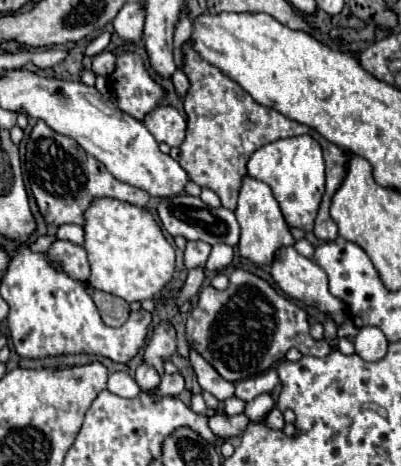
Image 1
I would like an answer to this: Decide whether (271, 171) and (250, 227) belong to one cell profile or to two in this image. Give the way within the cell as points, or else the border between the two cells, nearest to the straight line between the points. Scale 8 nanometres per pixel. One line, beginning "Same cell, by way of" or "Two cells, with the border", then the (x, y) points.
Two cells, with the border (248, 175), (255, 178), (255, 180), (268, 183), (272, 188), (273, 196), (279, 202), (287, 224), (292, 227)

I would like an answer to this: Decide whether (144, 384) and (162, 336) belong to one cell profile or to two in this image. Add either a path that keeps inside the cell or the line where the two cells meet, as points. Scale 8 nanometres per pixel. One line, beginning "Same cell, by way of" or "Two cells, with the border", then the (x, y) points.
Two cells, with the border (144, 363), (154, 366), (162, 375)

